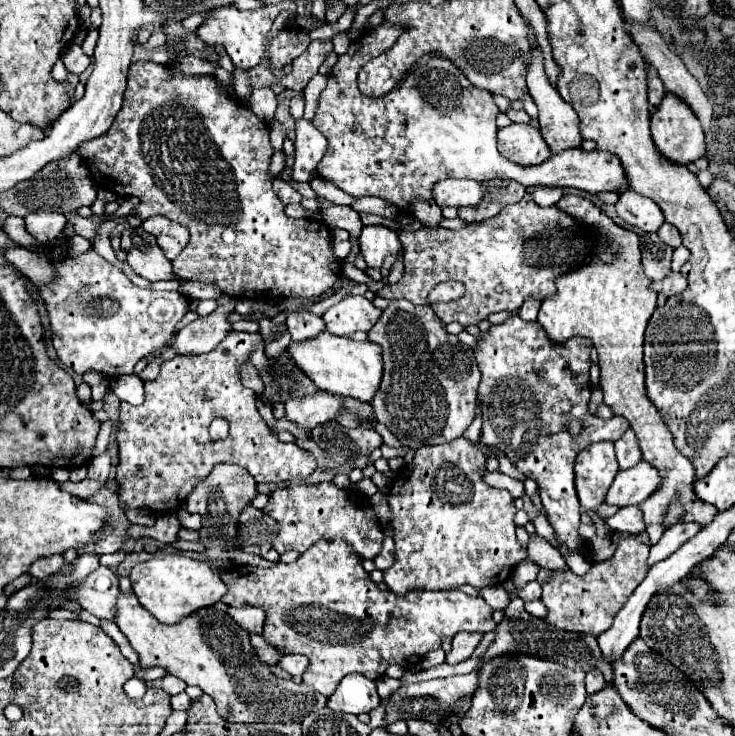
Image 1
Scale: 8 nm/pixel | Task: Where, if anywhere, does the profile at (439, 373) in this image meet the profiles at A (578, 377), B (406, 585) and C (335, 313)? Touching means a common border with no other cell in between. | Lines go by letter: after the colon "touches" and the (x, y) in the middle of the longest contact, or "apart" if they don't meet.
A: touches (479, 372)
B: touches (438, 444)
C: touches (376, 322)

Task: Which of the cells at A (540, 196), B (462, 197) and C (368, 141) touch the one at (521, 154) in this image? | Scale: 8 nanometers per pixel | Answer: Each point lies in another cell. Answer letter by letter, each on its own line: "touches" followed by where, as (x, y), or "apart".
A: apart
B: apart
C: touches (512, 160)

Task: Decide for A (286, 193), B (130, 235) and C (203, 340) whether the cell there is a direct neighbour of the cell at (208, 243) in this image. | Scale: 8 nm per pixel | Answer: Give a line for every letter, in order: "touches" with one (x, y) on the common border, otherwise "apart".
A: touches (275, 193)
B: touches (173, 270)
C: touches (231, 296)

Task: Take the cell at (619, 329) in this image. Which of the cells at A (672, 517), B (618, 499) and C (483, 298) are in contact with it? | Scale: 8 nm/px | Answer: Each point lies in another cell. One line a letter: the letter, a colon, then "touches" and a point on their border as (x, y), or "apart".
A: touches (669, 505)
B: touches (659, 474)
C: touches (586, 262)

